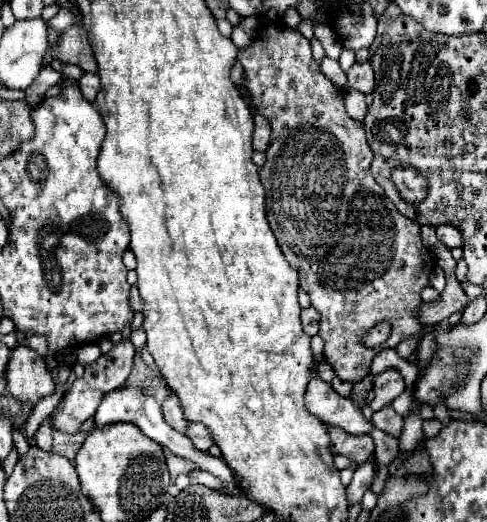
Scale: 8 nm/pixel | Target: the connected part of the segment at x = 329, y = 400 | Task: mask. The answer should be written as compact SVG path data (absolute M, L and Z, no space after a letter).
M313 366L309 372L309 384L305 392L305 406L313 416L317 416L323 424L339 426L343 430L349 430L349 434L369 434L371 422L365 420L361 410L353 406L351 400L339 396L331 384L325 384L319 378L317 368Z

